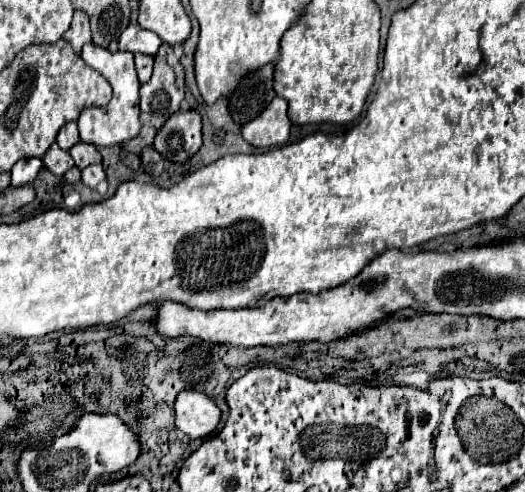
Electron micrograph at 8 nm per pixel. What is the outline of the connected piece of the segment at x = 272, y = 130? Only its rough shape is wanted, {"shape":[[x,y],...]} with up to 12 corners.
{"shape":[[279,96],[241,128],[255,148],[285,146],[291,122]]}

